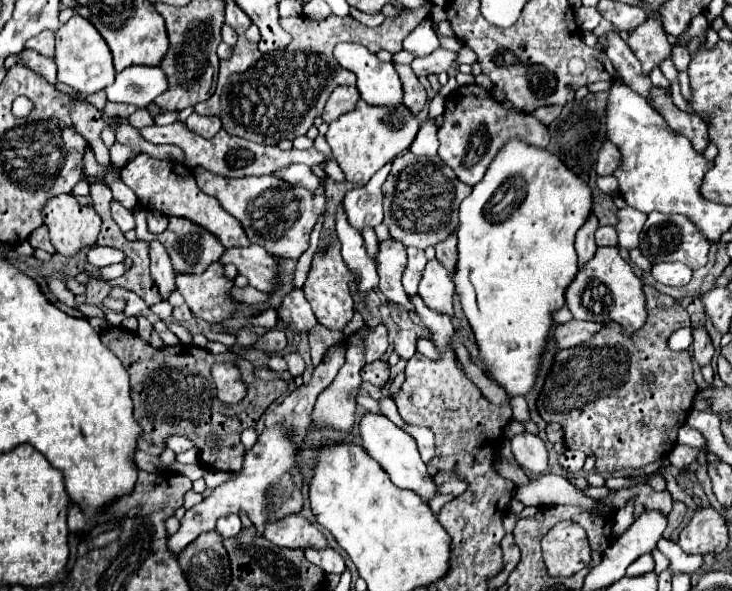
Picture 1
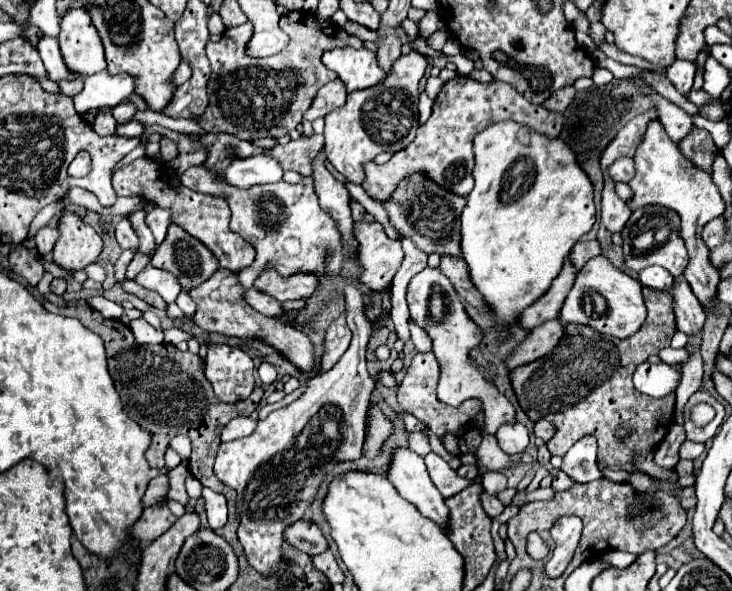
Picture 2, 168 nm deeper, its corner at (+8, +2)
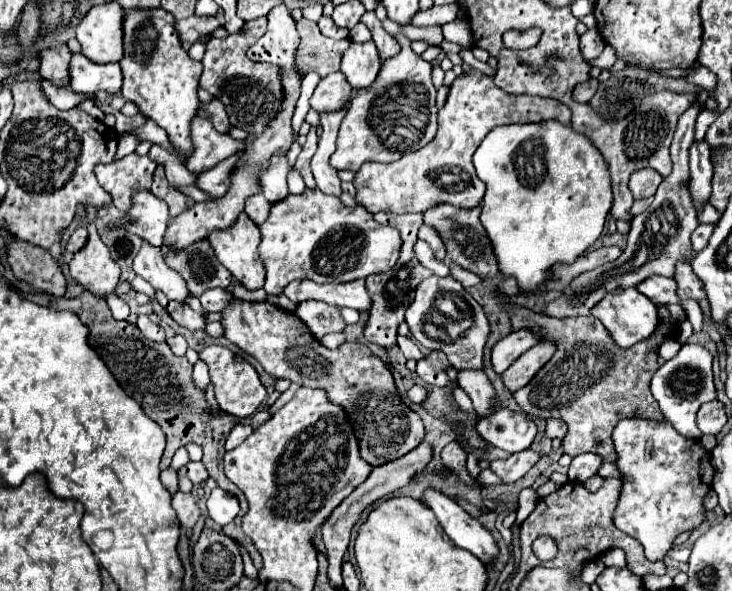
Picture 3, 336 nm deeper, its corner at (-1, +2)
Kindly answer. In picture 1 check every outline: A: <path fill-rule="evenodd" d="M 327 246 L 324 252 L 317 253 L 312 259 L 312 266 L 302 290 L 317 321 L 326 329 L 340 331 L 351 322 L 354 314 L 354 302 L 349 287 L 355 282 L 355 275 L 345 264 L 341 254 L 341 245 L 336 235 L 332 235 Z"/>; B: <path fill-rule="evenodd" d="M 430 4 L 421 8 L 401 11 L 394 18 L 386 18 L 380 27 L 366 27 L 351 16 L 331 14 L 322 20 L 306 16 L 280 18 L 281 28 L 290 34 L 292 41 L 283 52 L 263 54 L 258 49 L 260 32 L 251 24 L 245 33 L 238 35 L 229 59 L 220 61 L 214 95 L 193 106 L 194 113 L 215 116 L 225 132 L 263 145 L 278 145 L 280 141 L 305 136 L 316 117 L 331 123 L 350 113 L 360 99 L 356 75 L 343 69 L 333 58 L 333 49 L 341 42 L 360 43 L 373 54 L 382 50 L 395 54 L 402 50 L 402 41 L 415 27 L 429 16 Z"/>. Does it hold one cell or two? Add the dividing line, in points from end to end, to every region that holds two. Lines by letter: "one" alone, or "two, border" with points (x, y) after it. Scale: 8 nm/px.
A: one
B: two, border (355, 86), (339, 85), (328, 97), (321, 115)

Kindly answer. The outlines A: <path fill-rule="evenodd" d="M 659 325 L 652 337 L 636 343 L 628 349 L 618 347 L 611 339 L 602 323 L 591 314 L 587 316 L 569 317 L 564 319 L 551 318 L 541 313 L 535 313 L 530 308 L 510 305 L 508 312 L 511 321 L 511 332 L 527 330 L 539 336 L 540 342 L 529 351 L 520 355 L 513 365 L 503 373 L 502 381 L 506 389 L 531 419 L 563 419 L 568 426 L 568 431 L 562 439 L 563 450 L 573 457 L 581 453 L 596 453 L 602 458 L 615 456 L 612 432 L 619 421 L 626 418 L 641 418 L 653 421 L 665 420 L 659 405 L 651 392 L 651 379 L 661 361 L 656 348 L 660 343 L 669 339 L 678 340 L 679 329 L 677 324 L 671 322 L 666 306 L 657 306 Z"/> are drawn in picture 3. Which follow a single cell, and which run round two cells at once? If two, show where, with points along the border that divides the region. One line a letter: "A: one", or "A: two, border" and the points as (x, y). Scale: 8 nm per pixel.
A: two, border (540, 341), (542, 339), (550, 340), (554, 344), (554, 353), (524, 387), (512, 393)

